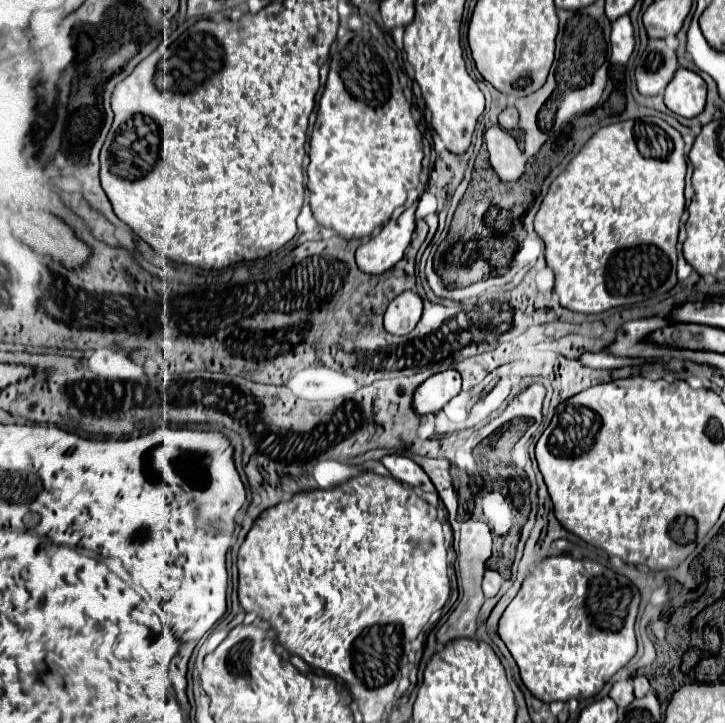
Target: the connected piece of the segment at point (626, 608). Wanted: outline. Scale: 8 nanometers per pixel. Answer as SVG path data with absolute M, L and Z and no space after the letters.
M556 555L542 559L536 569L524 579L522 589L506 607L498 635L512 653L520 667L522 683L534 697L544 703L568 701L568 699L590 699L604 683L624 667L636 653L634 621L640 605L640 593L636 585L620 573L602 567L596 561L572 559L570 555Z

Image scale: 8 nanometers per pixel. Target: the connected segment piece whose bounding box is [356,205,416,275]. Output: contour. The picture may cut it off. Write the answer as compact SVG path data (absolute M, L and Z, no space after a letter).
M416 205L408 207L404 213L400 213L400 217L390 219L380 229L378 235L374 235L368 243L362 243L358 247L356 263L358 263L360 271L378 275L378 273L392 269L404 257L410 237L396 237L396 227L400 225L402 233L414 233L414 229L410 231L410 227L408 227L410 223L414 223L414 213L416 213Z

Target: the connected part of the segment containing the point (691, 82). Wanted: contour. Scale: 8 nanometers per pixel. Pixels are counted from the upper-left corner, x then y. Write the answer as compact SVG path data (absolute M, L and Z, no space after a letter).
M680 67L676 71L674 79L666 87L664 103L676 115L682 115L682 117L700 115L704 111L704 105L706 105L704 79L698 73Z

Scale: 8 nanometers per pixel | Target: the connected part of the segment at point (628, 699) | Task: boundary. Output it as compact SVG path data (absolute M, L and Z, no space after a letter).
M618 681L612 685L610 689L610 697L616 701L618 707L626 707L634 701L634 693L632 693L632 683L630 681Z

